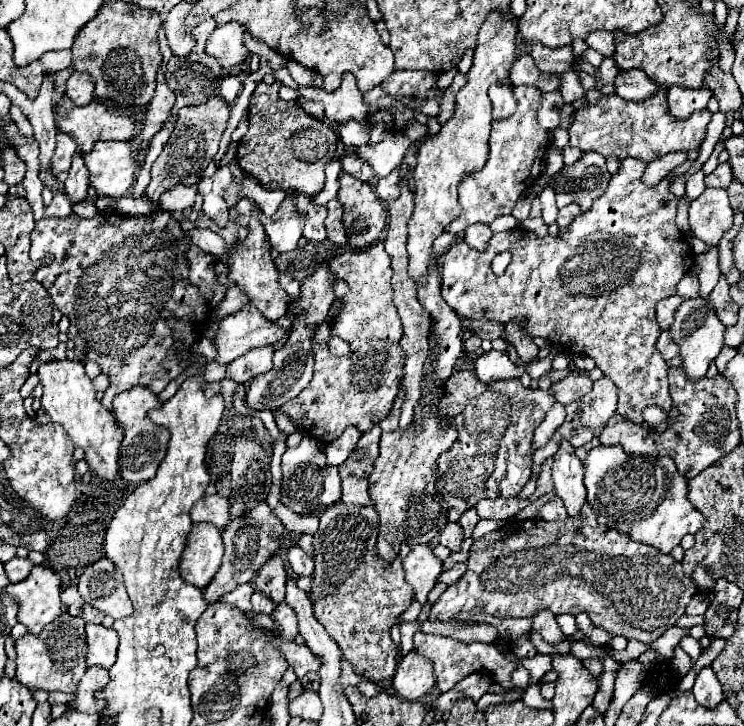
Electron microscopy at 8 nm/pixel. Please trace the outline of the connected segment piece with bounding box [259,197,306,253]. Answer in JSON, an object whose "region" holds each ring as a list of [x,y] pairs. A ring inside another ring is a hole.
{"region":[[[290,197],[284,199],[284,203],[278,207],[278,211],[270,217],[265,217],[259,210],[260,219],[266,227],[268,241],[278,253],[286,253],[296,249],[298,239],[302,237],[302,227],[304,227],[304,215],[300,215],[294,207],[294,201]]]}

